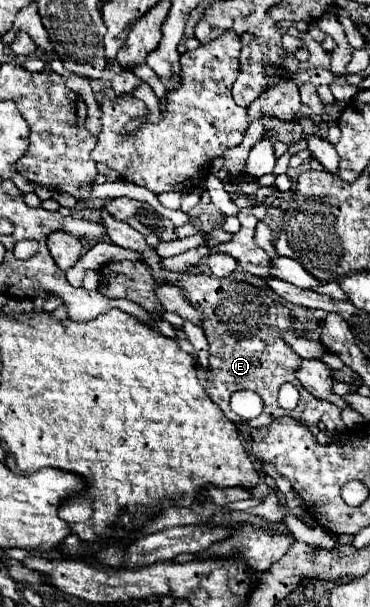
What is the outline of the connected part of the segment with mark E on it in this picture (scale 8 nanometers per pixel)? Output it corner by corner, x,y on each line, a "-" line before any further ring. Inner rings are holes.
102,210
102,222
108,226
108,238
116,246
138,252
142,256
142,262
146,262
146,266
150,266
150,272
154,274
154,278
164,278
168,284
180,286
184,290
186,300
196,310
202,310
202,314
204,314
202,330
210,344
210,350
208,350
210,370
204,370
202,384
204,384
208,396
218,406
222,406
222,412
228,418
232,418
236,424
246,424
250,428
262,428
262,426
270,426
270,422
276,420
278,416
290,414
308,430
316,428
320,422
326,426
326,430
330,434
340,434
346,428
340,418
340,410
326,400
314,398
308,390
302,390
300,402
294,410
288,412
288,410
282,410
276,406
278,388
284,382
292,382
298,386
298,378
296,378
294,370
298,370
298,362
302,362
302,358
284,342
282,334
292,332
298,338
306,338
308,330
304,330
298,324
298,320
290,314
290,310
282,302
276,300
278,296
274,294
274,290
270,286
260,288
260,286
252,286
242,280
216,278
216,276
208,276
208,274
170,274
170,270
162,270
164,260
156,254
156,250
144,240
144,236
140,232
126,226
124,222
112,218
106,210
-
236,390
258,392
264,402
264,414
260,414
258,418
248,420
248,422
234,418
234,414
230,414
232,412
230,396

